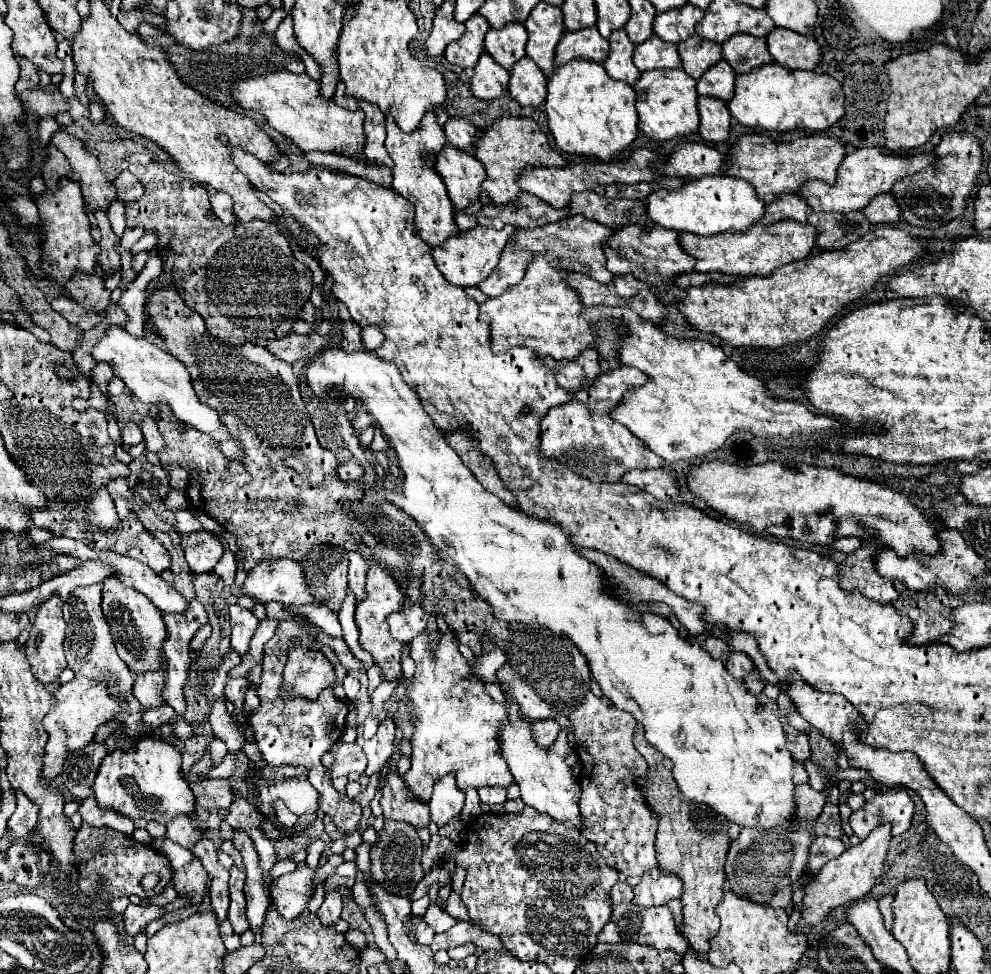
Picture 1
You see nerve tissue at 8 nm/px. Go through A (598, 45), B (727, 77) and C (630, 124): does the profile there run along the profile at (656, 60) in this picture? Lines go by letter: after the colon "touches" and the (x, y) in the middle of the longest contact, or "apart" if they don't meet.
A: apart
B: apart
C: apart

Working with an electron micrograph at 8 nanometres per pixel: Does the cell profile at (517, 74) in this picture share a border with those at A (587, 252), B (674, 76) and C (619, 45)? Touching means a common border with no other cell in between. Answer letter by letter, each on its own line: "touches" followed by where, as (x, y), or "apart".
A: apart
B: apart
C: apart

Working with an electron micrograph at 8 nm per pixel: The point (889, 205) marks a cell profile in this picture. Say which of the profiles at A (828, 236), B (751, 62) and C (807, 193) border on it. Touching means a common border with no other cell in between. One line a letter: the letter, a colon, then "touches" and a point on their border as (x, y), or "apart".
A: touches (866, 218)
B: apart
C: touches (874, 197)

